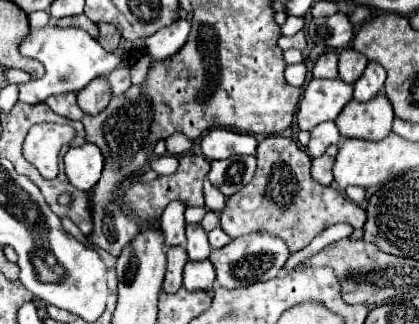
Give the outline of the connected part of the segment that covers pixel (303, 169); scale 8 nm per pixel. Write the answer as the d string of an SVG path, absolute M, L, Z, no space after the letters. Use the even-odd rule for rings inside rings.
M268 135L268 137L264 137L258 143L258 149L256 149L256 161L258 161L258 167L256 167L254 179L244 189L240 189L238 193L234 193L226 201L226 207L220 213L220 225L222 225L222 229L232 239L262 229L262 231L274 233L280 239L284 239L290 245L290 251L294 253L294 251L304 249L318 233L322 233L330 225L350 223L354 229L364 227L364 223L366 223L366 211L362 207L358 207L356 203L352 203L350 199L346 199L340 191L336 191L332 187L322 187L322 185L314 183L312 177L310 177L310 157L292 139L282 137L282 135Z

